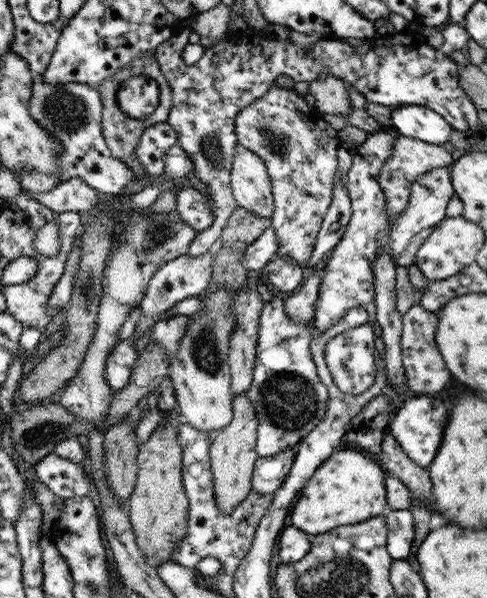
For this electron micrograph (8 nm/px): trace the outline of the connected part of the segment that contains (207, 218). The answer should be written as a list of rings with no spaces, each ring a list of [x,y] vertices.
[[[184,186],[177,195],[177,214],[197,232],[212,226],[214,207],[207,194],[204,195],[192,187]]]

